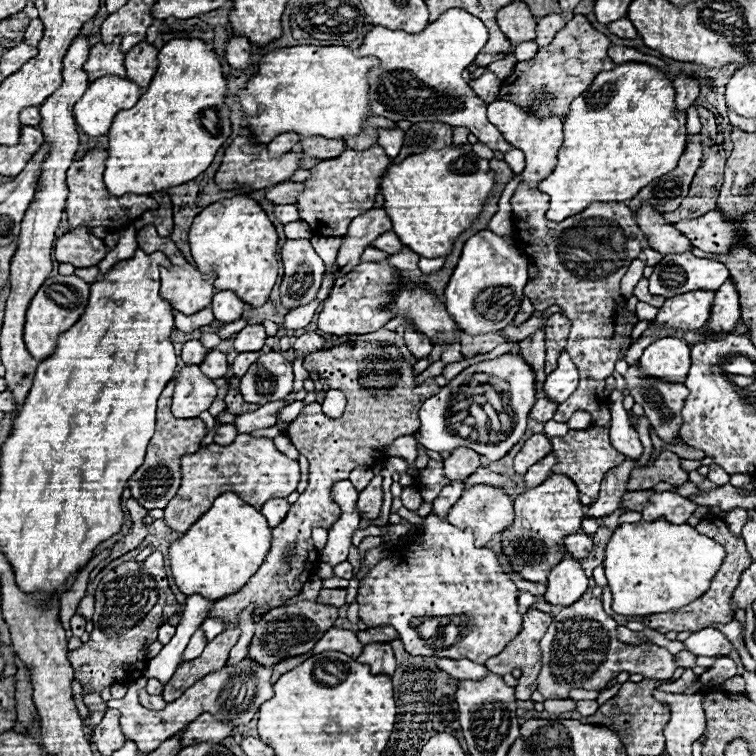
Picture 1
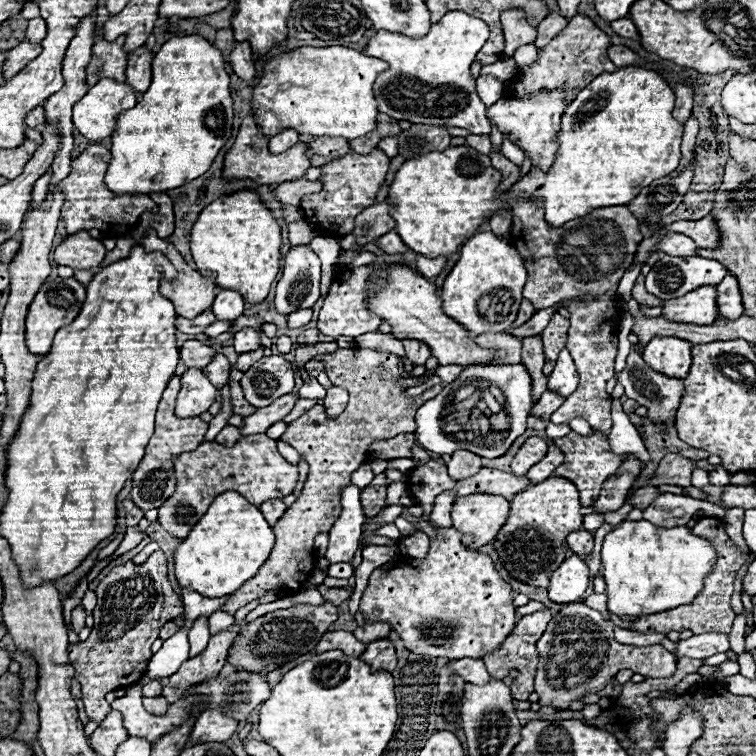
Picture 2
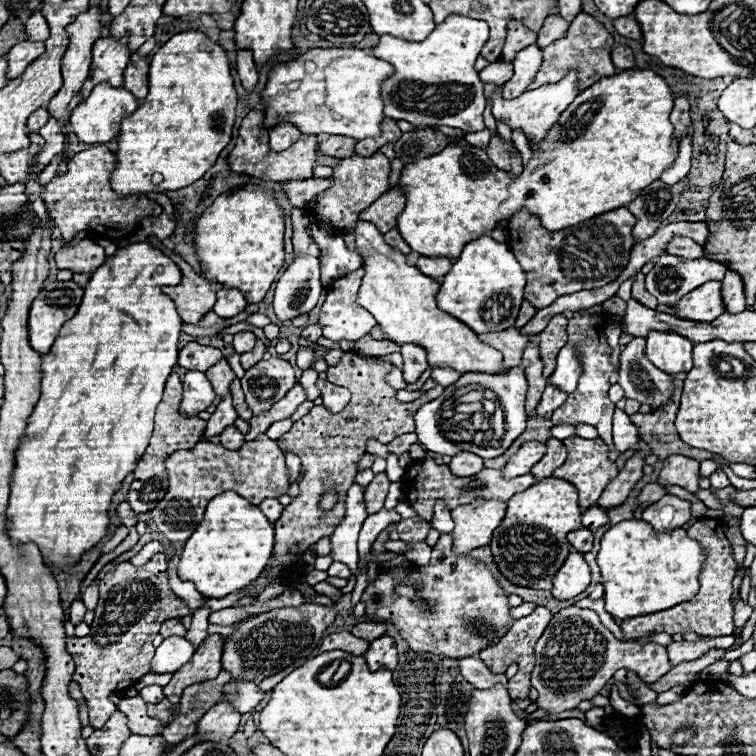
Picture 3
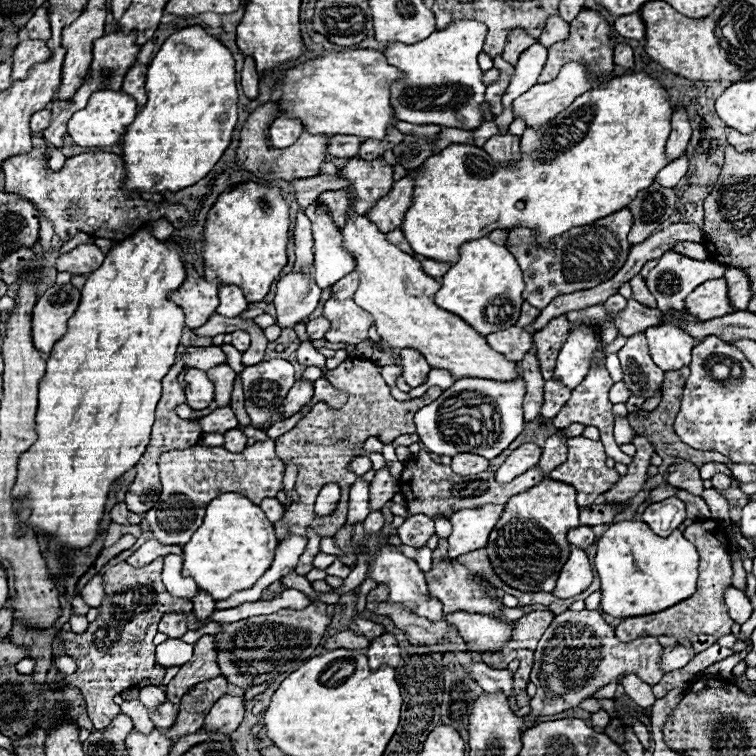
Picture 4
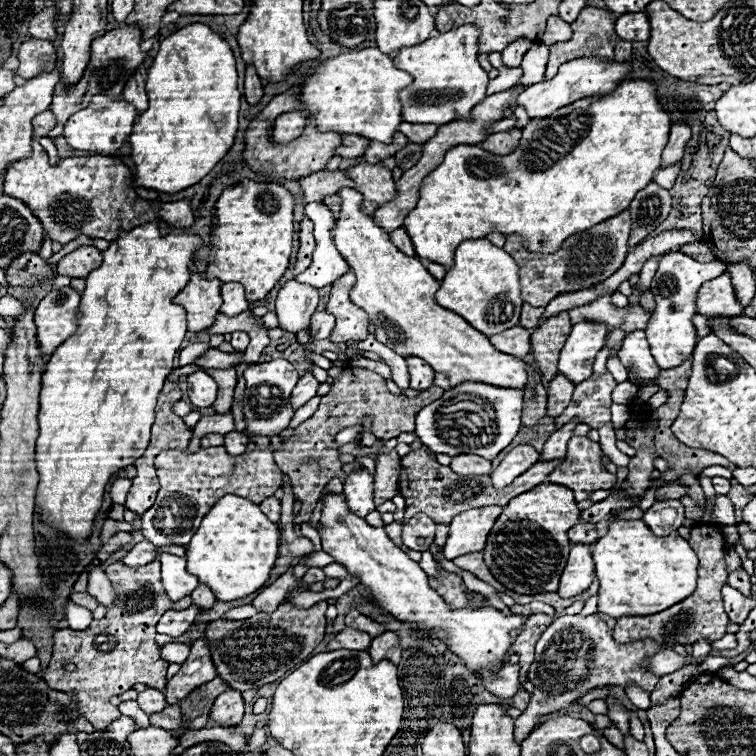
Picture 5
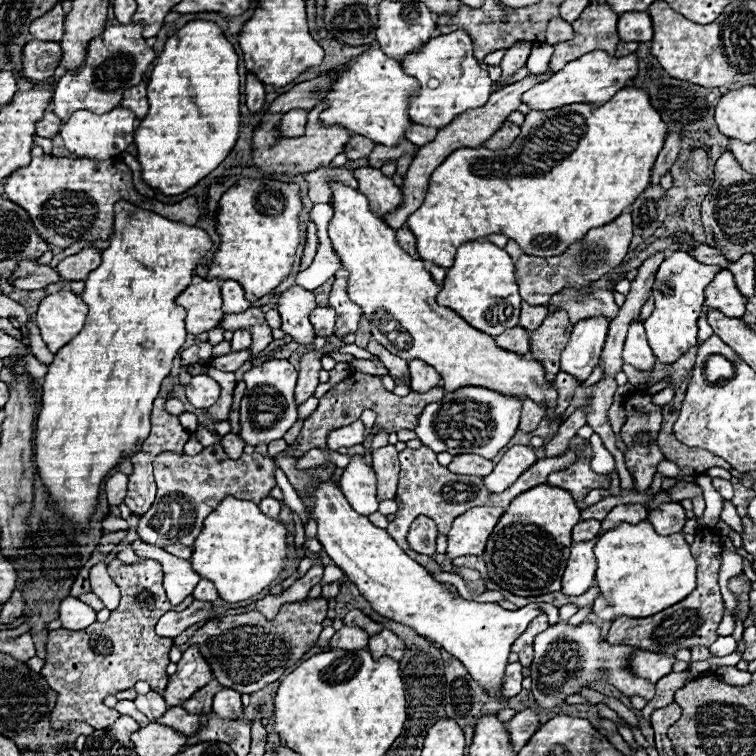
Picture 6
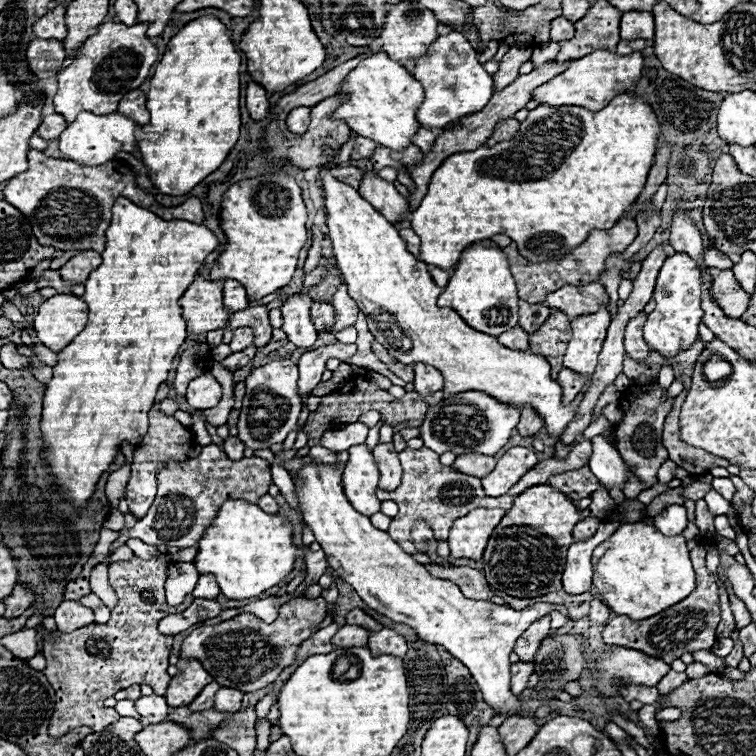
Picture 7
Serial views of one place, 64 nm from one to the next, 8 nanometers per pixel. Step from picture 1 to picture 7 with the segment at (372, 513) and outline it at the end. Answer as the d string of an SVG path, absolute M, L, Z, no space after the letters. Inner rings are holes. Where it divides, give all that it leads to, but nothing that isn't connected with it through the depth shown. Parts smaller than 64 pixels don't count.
M384 442L384 444L376 444L372 450L378 468L380 468L380 490L394 490L400 484L402 478L402 466L398 460L398 452L394 450L392 442Z

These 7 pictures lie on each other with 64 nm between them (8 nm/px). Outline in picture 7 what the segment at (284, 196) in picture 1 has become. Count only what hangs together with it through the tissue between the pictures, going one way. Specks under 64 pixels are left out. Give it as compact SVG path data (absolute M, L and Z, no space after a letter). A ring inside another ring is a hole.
M338 166L338 168L332 170L332 174L334 174L336 178L342 178L346 184L350 184L350 186L354 186L354 188L358 188L360 182L362 182L362 178L364 178L364 170L356 168L356 166L344 166L344 168Z

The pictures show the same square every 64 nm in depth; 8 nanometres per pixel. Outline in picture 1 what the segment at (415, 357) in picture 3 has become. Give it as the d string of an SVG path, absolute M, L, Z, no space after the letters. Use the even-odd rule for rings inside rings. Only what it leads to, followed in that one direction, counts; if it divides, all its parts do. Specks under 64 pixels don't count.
M410 326L404 328L404 342L406 342L408 350L410 350L418 360L430 356L430 352L432 352L430 340L428 340L428 338L422 338L416 330L410 330Z

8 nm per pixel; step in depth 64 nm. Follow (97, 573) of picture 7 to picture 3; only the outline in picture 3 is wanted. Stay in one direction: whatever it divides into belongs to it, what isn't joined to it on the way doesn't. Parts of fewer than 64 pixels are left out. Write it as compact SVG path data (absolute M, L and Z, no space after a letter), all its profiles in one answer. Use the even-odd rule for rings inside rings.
M92 582L84 592L82 592L82 602L86 604L88 610L94 610L98 604L98 584Z

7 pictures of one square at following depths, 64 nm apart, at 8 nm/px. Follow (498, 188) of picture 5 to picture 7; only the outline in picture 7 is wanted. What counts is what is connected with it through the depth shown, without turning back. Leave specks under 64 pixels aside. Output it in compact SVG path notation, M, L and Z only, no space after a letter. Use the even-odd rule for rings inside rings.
M620 94L618 98L614 98L614 102L610 102L606 108L602 108L600 112L588 112L580 106L548 106L548 104L540 104L538 108L530 110L528 118L520 124L520 130L514 134L514 138L506 140L506 142L498 142L492 148L480 146L474 152L458 152L452 154L450 158L446 158L446 162L442 162L442 166L434 172L430 184L428 184L428 192L422 200L422 204L412 212L412 230L420 236L422 240L422 254L420 260L448 270L452 266L456 266L456 262L460 260L460 254L464 248L468 248L470 244L478 242L478 240L486 240L492 238L496 234L506 234L510 236L516 244L520 254L528 260L528 262L550 262L550 260L562 260L566 254L570 254L570 250L578 248L592 230L608 230L612 228L622 216L624 212L636 202L636 198L640 196L646 178L648 178L648 170L654 164L654 156L656 156L656 144L658 144L658 136L660 136L660 128L658 128L658 120L656 114L652 112L650 106L646 106L640 98L632 96L632 94Z

